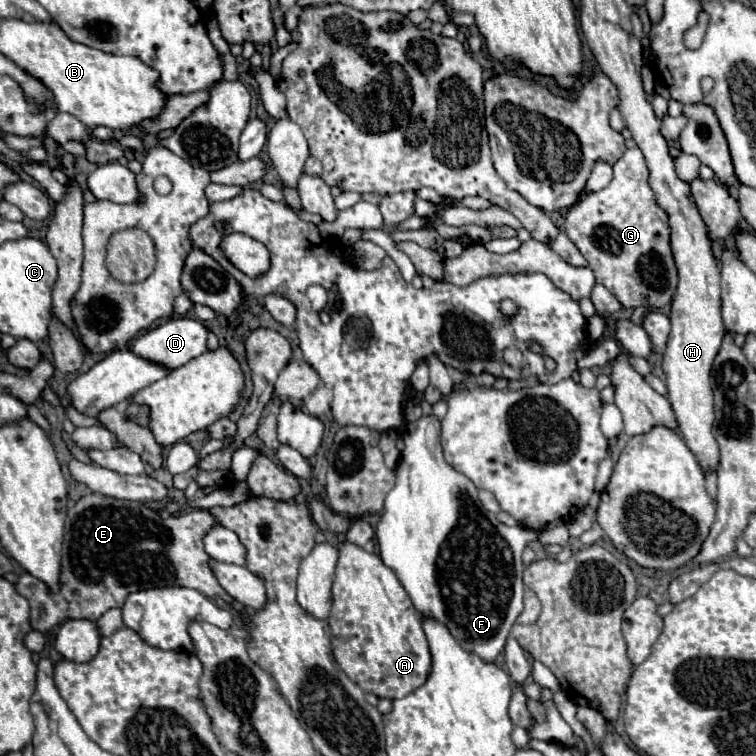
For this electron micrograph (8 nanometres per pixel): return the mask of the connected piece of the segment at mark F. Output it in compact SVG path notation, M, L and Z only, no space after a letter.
M421 416L405 426L405 448L395 468L397 482L385 498L385 510L377 524L379 552L381 560L401 580L417 612L445 624L461 648L491 664L503 652L509 630L523 612L525 586L521 576L525 566L521 554L529 542L537 540L537 532L525 526L509 528L501 524L493 512L485 510L477 498L475 484L445 462L439 436L441 424L435 416Z

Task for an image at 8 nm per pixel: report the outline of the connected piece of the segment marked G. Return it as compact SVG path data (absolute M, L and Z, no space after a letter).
M629 148L613 164L613 180L599 192L587 192L565 218L565 234L587 258L597 284L603 284L623 308L663 308L677 288L677 268L669 246L667 214L657 206L649 188L641 150Z

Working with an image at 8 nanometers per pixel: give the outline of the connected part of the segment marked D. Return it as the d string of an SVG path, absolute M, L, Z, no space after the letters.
M171 318L165 324L141 334L133 342L131 350L149 362L155 362L155 364L161 364L161 366L173 370L173 368L187 364L191 358L195 358L207 350L207 328L201 322L191 320L191 318Z

